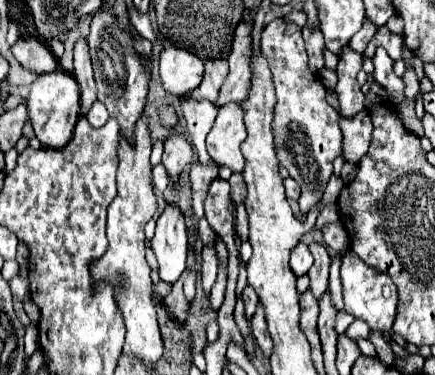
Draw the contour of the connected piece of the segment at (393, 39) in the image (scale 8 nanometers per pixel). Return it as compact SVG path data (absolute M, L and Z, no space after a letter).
M385 26L377 30L363 53L363 57L372 59L377 47L383 47L387 54L391 54L391 60L403 60L403 36L389 32Z

